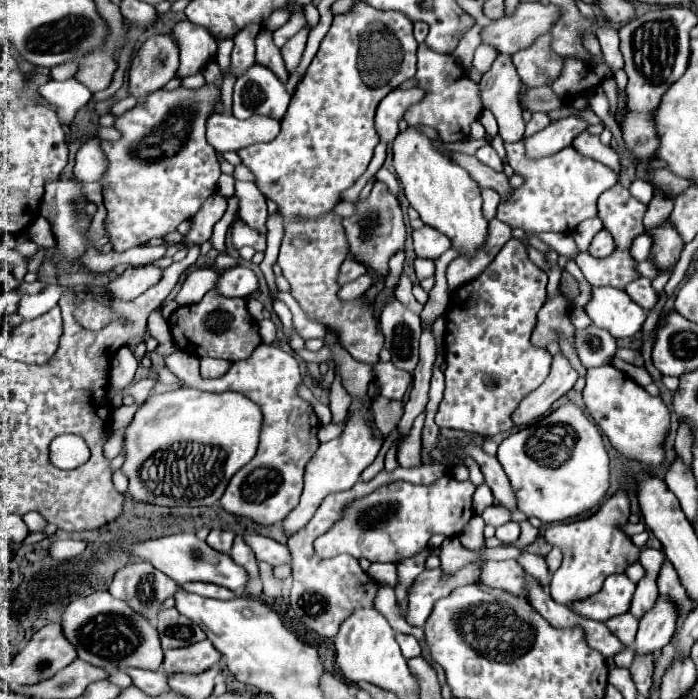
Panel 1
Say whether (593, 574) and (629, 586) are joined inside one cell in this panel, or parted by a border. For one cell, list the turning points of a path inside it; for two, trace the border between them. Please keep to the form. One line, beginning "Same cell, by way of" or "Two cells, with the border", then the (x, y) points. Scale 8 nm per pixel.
Two cells, with the border (572, 606), (573, 603), (582, 602), (582, 600), (591, 598), (593, 595), (599, 594), (599, 591), (603, 588), (605, 579), (609, 575), (625, 572)

